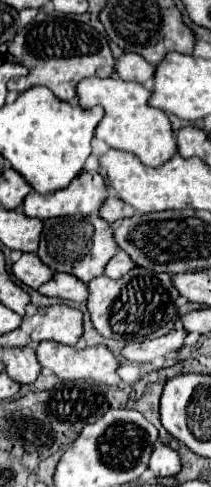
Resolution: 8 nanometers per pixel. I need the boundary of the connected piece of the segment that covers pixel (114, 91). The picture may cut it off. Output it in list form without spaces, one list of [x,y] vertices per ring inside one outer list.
[[[85,78],[77,86],[81,106],[103,106],[105,118],[97,126],[97,138],[107,142],[111,148],[133,152],[147,166],[161,166],[177,154],[177,140],[171,122],[165,112],[151,108],[151,90],[137,82],[125,82],[121,78]]]

